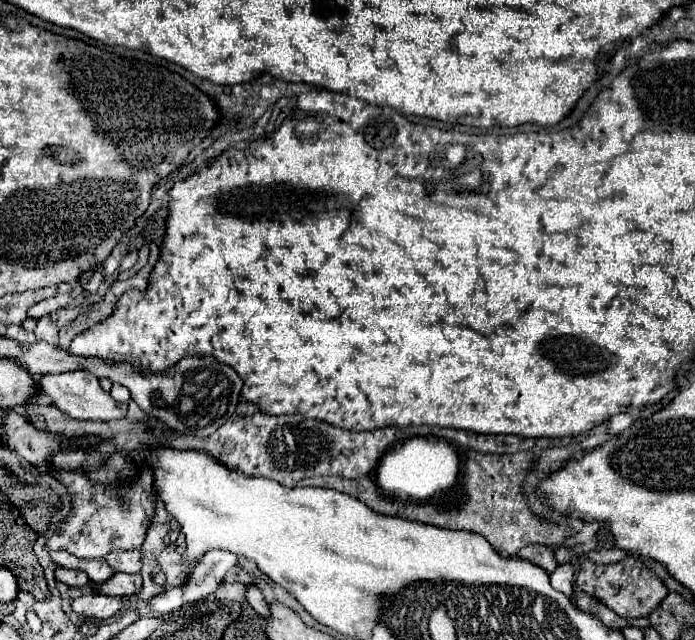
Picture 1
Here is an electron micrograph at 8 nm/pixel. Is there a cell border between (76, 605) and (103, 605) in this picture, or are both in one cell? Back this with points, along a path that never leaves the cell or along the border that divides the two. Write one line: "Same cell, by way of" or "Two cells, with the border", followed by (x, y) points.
Same cell, by way of (90, 608)

